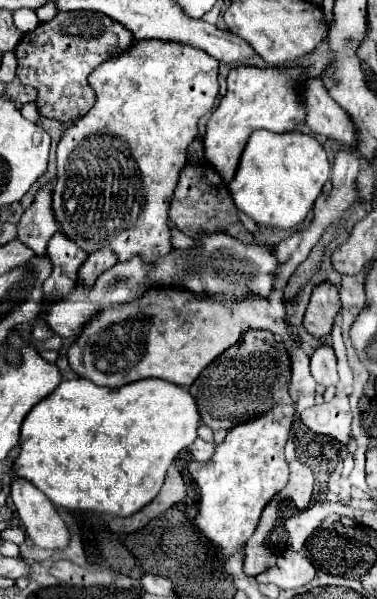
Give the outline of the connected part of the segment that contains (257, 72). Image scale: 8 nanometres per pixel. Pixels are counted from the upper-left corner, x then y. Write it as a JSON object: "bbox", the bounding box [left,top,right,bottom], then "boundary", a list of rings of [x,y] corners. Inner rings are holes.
{"bbox":[204,66,304,182],"boundary":[[[242,66],[242,68],[230,70],[228,92],[222,98],[220,106],[210,116],[206,124],[206,134],[204,134],[206,162],[226,182],[234,178],[242,150],[248,142],[248,136],[254,130],[266,128],[270,132],[290,132],[296,128],[296,124],[304,122],[304,108],[294,90],[294,86],[302,82],[302,78],[304,78],[304,72],[300,68],[284,70],[284,68]]]}

